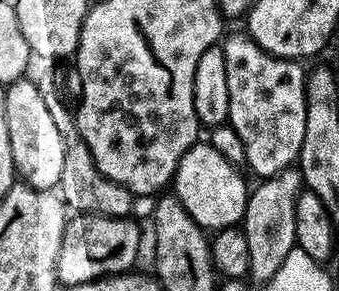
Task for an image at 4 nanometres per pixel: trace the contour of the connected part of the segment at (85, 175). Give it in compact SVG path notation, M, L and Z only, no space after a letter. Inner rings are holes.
M51 77L38 78L37 84L45 105L49 107L49 115L53 115L53 123L57 123L57 131L61 131L61 139L65 143L65 163L61 167L61 179L57 186L68 210L80 213L96 213L102 217L127 217L130 214L133 195L125 187L113 183L97 167L85 139L81 139L81 131L75 125L75 113L63 102L59 89Z

